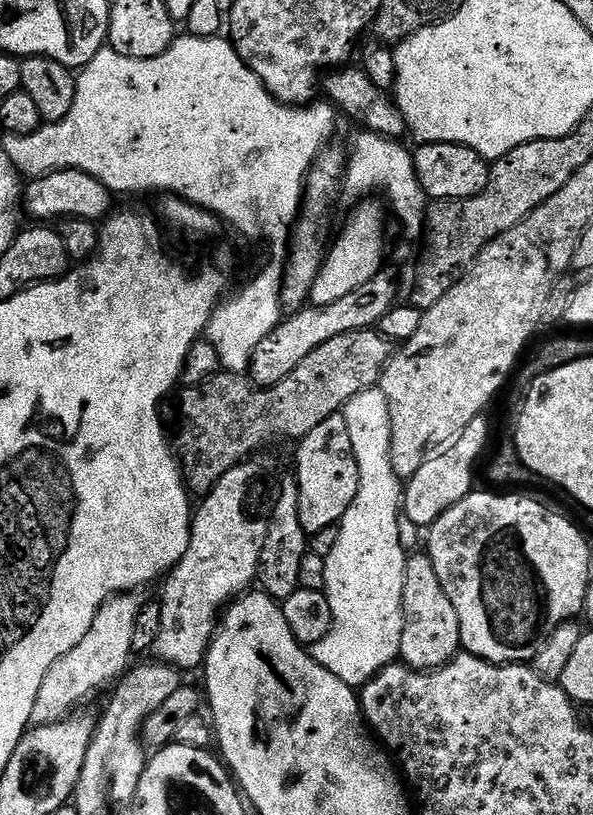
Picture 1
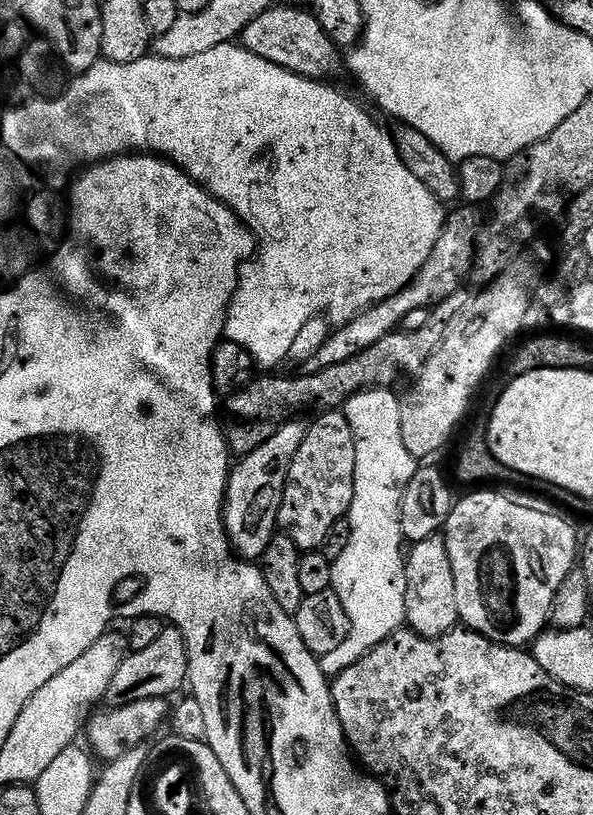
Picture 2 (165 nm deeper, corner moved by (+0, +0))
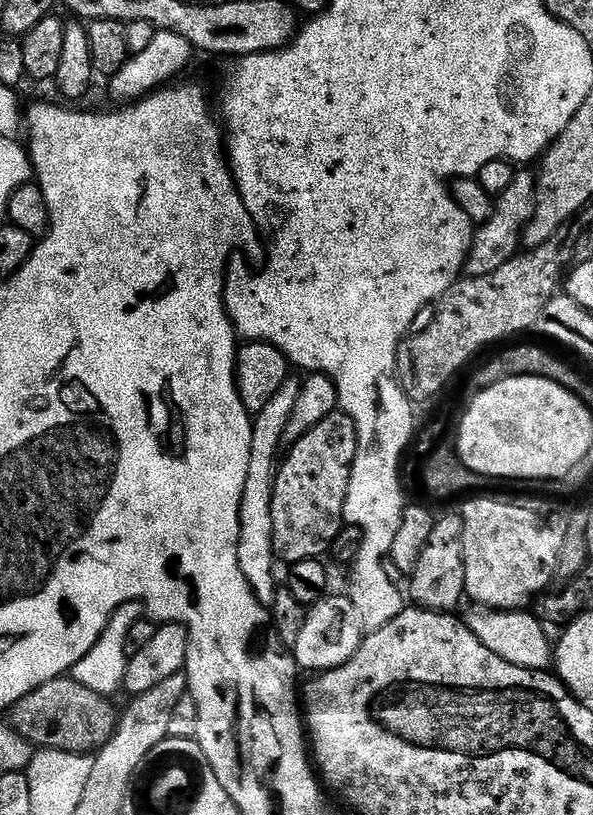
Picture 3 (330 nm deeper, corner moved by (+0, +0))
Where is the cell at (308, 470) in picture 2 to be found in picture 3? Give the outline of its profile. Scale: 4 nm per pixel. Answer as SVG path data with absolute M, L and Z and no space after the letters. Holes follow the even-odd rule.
M339 410L330 413L318 426L306 430L287 449L276 469L272 491L274 550L277 561L291 566L303 560L323 557L345 525L344 507L350 474L358 450L354 418Z

